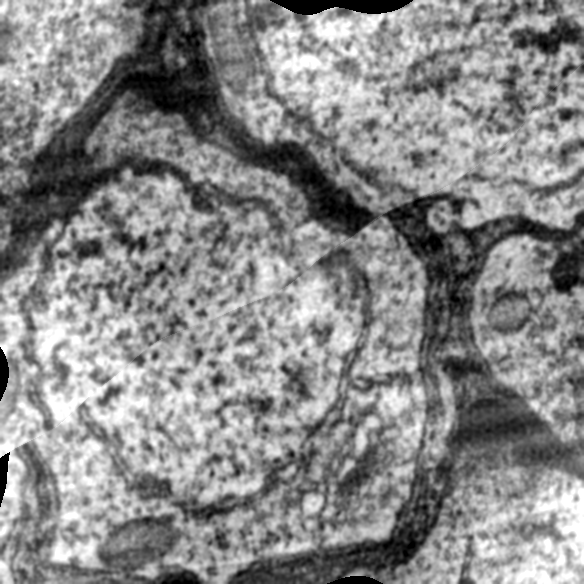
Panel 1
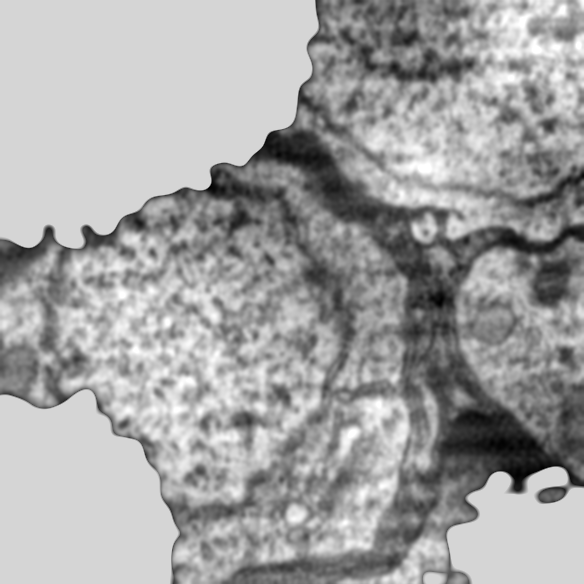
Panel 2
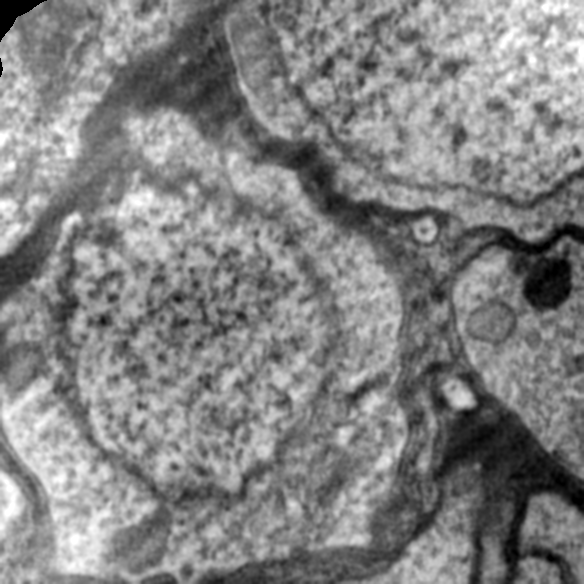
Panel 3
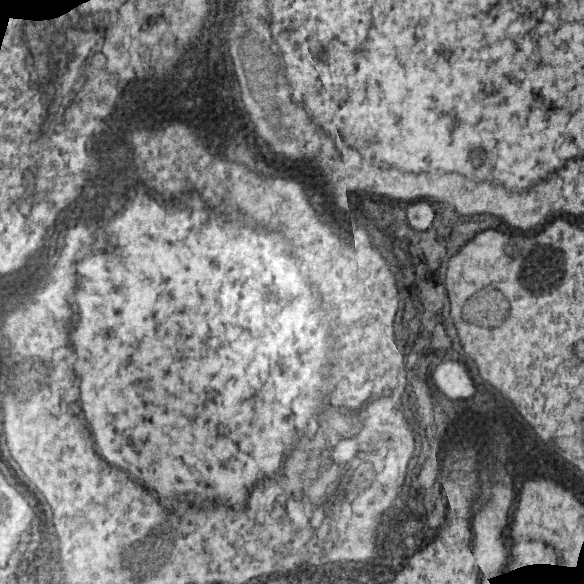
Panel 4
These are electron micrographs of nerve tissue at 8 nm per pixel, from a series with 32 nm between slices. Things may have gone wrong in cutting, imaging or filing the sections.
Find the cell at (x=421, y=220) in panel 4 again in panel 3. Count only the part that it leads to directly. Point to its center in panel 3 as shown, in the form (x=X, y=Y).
(x=425, y=229)

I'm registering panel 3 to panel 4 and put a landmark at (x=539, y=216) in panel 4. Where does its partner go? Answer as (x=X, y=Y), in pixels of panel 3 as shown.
(x=544, y=230)

